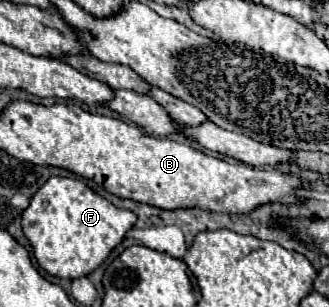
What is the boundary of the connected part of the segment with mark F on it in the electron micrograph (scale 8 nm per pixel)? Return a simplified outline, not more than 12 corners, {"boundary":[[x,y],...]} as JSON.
{"boundary":[[54,176],[22,230],[48,274],[94,272],[134,212]]}

